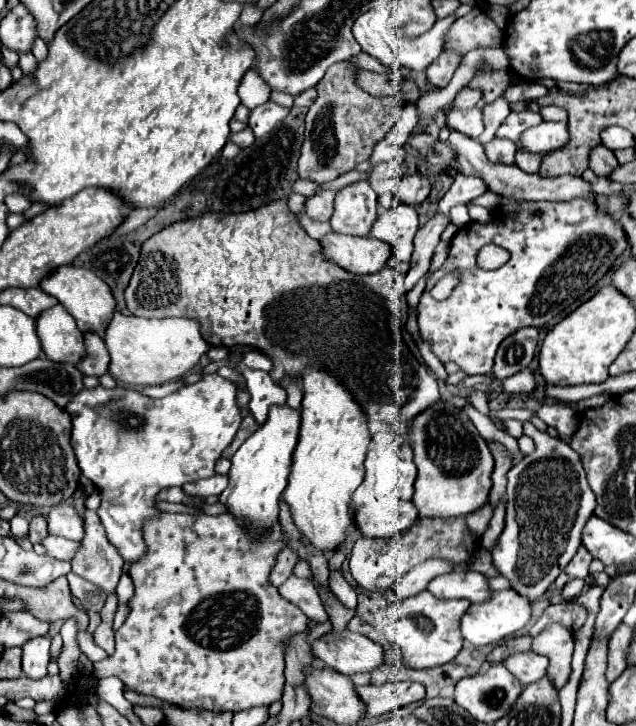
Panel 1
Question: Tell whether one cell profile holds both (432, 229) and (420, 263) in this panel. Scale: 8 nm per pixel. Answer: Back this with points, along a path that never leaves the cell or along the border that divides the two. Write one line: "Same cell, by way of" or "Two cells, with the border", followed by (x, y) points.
Same cell, by way of (425, 247)

